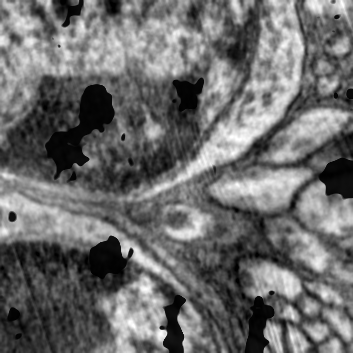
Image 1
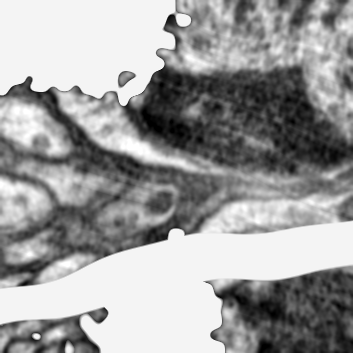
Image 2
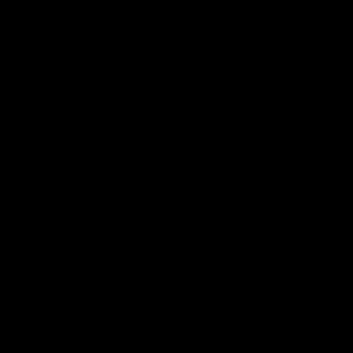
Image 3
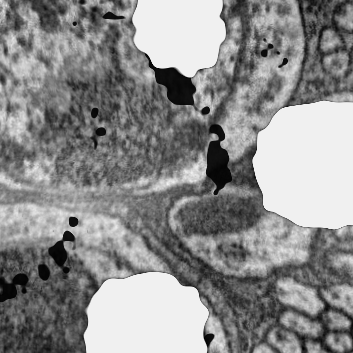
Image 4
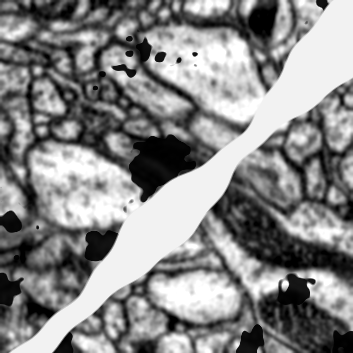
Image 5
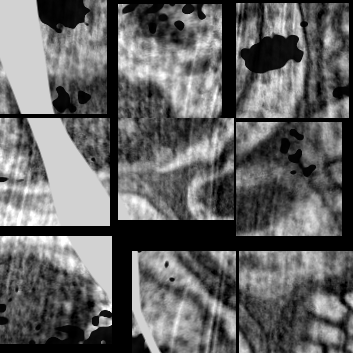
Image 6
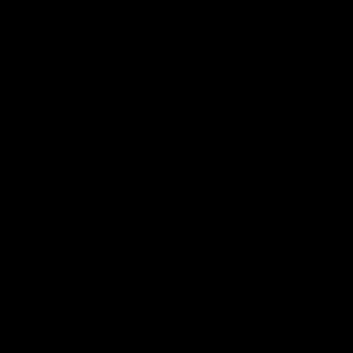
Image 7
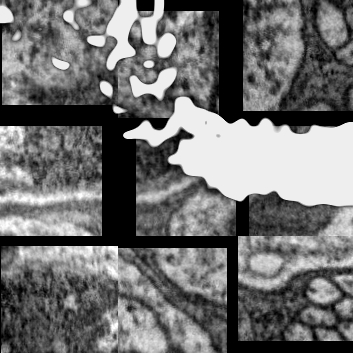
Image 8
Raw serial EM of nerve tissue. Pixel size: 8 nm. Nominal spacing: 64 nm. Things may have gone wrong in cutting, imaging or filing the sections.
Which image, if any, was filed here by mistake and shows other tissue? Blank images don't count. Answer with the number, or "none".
5

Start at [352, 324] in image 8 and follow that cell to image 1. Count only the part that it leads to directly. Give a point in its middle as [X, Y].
[316, 330]

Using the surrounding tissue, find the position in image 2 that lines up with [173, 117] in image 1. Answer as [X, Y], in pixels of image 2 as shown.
[173, 99]

